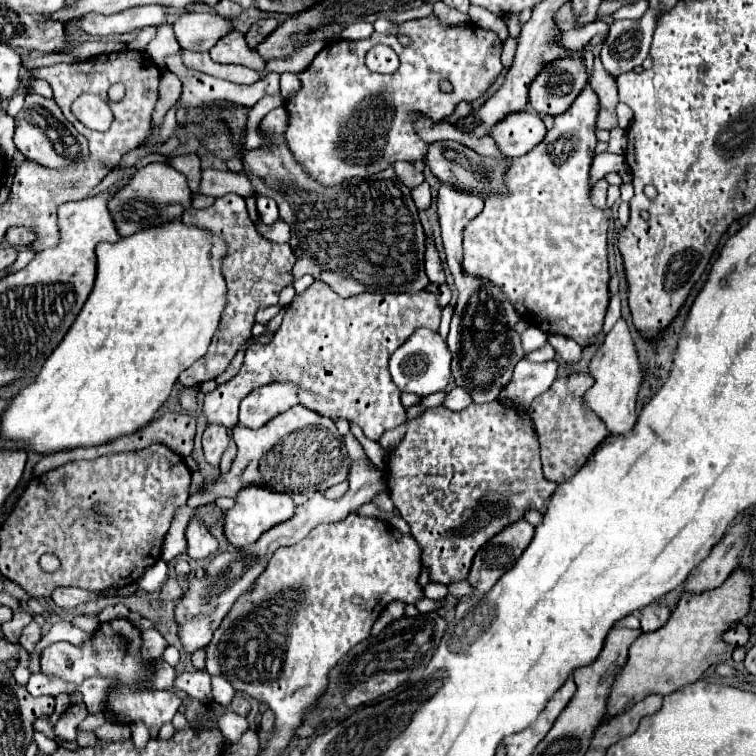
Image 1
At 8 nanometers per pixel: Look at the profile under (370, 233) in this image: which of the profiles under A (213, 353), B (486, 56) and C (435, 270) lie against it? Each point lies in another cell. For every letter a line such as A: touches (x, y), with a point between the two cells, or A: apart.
A: touches (294, 261)
B: touches (320, 181)
C: touches (424, 261)

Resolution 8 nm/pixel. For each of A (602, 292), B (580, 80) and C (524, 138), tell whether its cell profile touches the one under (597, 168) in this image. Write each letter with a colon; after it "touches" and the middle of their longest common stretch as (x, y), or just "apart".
A: touches (589, 169)
B: apart
C: apart

